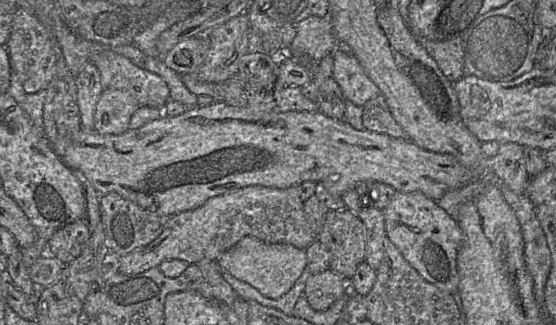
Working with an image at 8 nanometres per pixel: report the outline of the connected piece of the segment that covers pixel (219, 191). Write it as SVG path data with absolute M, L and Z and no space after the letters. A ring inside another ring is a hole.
M217 101L210 106L196 106L194 108L190 108L188 111L179 116L162 117L150 121L139 128L129 129L120 135L100 134L94 129L86 130L81 127L71 136L70 144L62 156L62 161L71 170L81 172L100 196L115 192L123 198L134 202L143 209L158 215L169 217L201 207L213 197L223 195L233 190L255 185L285 189L292 186L299 186L306 181L313 181L317 184L322 184L322 186L331 195L342 197L346 191L355 188L359 182L373 181L374 183L381 182L390 185L396 191L400 192L420 191L427 197L437 201L447 191L456 189L465 184L467 181L470 181L469 169L464 167L455 156L451 154L426 151L409 139L397 139L386 134L368 131L366 129L356 130L346 121L330 118L319 111L281 112L278 109L263 111L250 106L234 107L222 101Z

